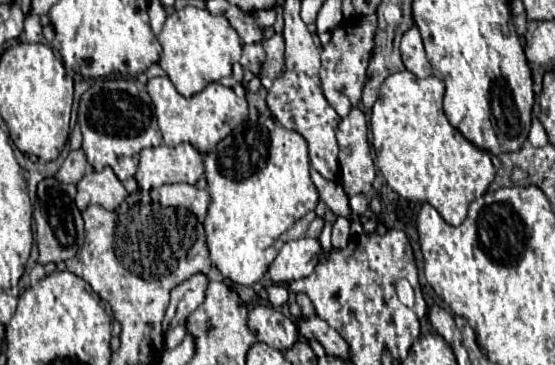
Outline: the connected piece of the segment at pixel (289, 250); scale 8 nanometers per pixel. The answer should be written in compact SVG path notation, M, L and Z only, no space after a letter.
M303 236L299 240L289 240L279 250L277 258L269 266L269 276L277 284L289 284L293 280L305 278L313 272L315 264L319 262L321 246L317 238Z

